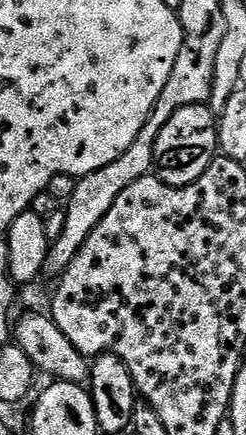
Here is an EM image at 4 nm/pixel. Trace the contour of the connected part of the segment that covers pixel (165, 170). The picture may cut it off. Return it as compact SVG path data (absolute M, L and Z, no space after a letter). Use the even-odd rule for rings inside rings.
M190 105L181 107L171 116L169 123L161 127L161 135L157 135L155 140L155 163L153 166L154 176L161 178L167 185L181 187L201 179L209 167L209 163L214 161L219 153L219 127L217 117L207 105Z

